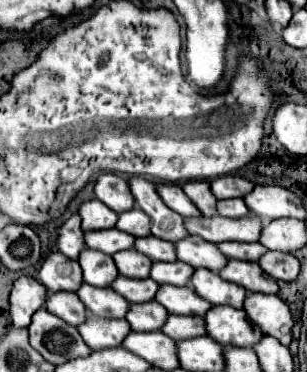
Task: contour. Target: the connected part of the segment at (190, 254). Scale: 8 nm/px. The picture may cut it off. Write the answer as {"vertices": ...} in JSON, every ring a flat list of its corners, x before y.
{"vertices":[[189,235,183,237,181,241,175,243,175,253,177,259,199,269,211,269,215,273,219,273,219,269,223,269,227,265,227,257,221,257,221,253,217,253,217,245,201,241,201,237,197,235]]}

